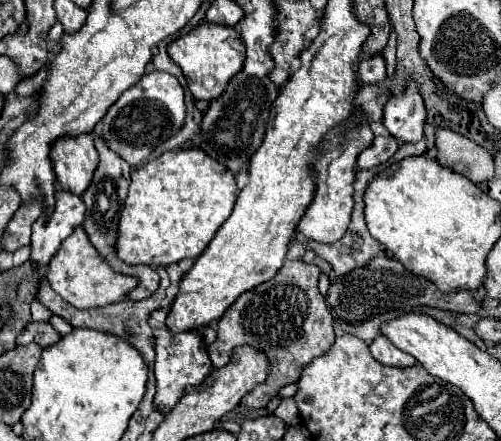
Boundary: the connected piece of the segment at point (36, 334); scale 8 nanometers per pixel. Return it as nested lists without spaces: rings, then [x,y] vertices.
[[[31,321],[31,325],[27,325],[27,329],[23,329],[23,333],[17,337],[17,345],[37,343],[41,347],[51,347],[59,339],[61,339],[61,335],[51,327],[51,323],[35,323],[35,321]]]

